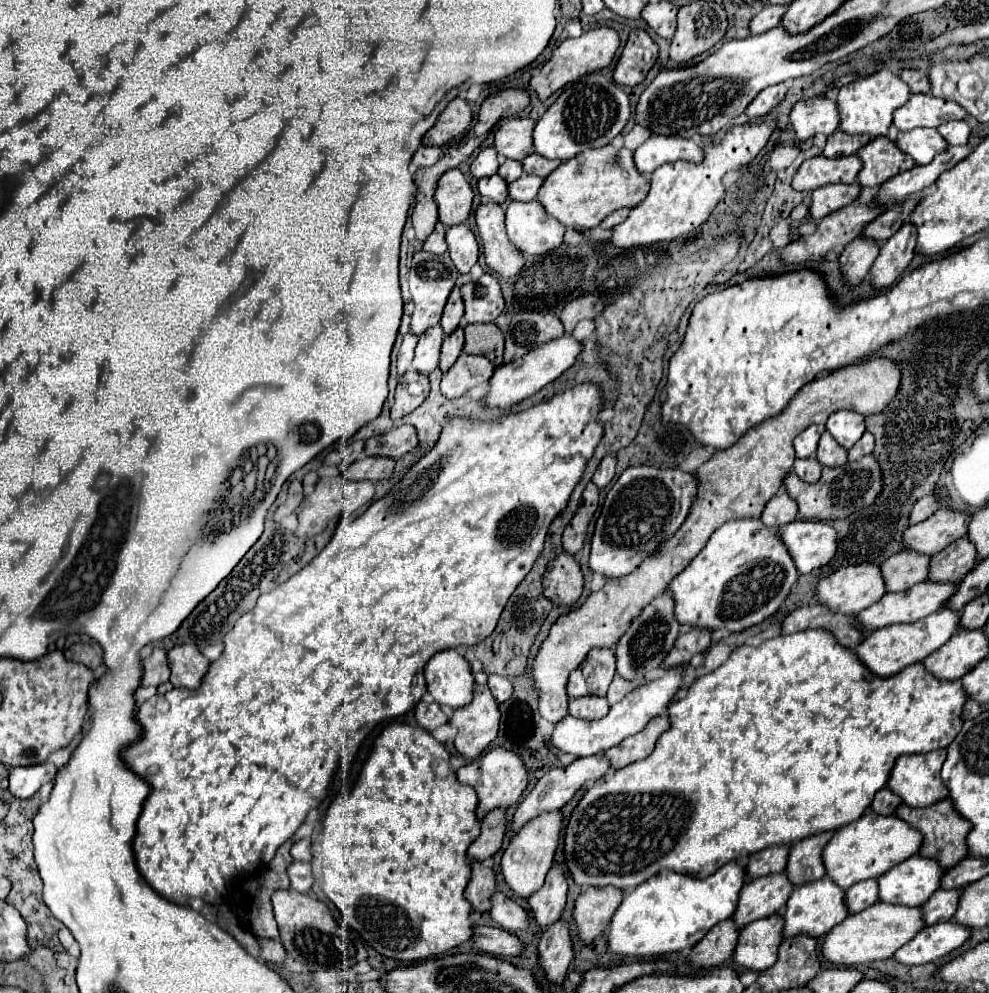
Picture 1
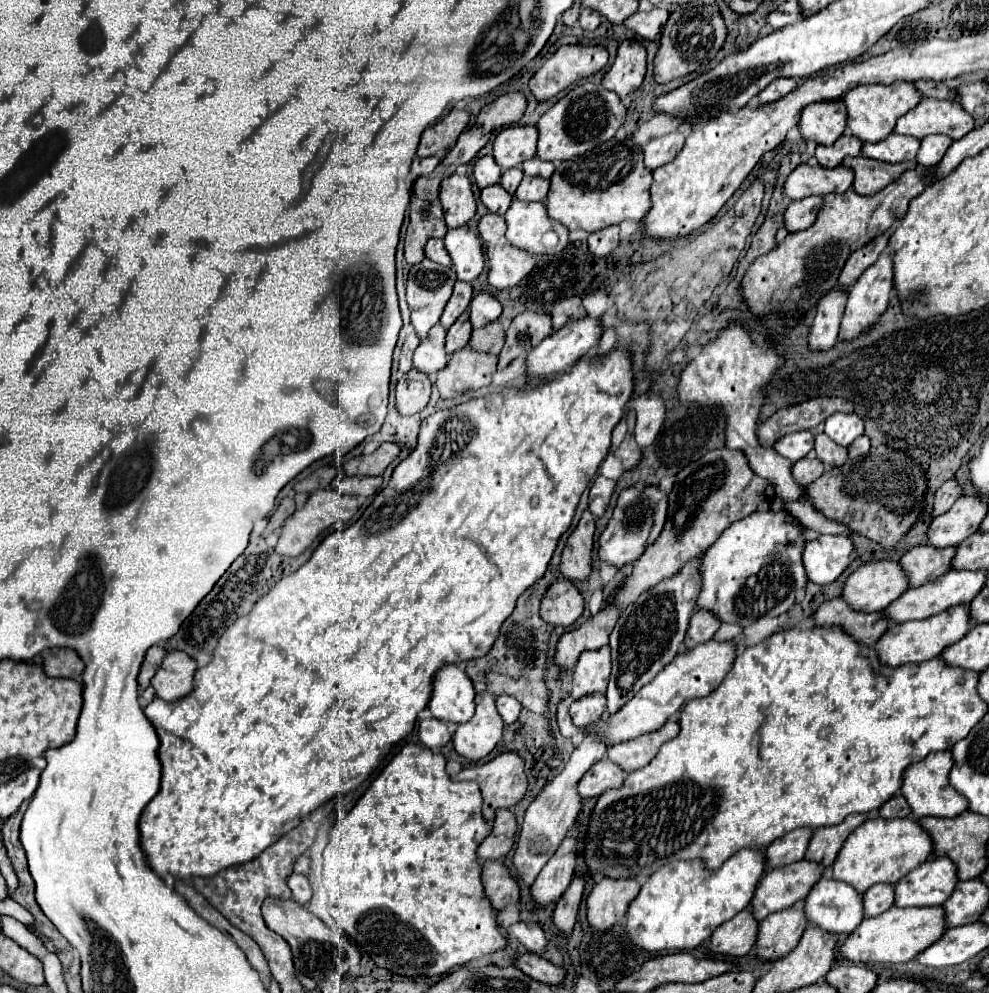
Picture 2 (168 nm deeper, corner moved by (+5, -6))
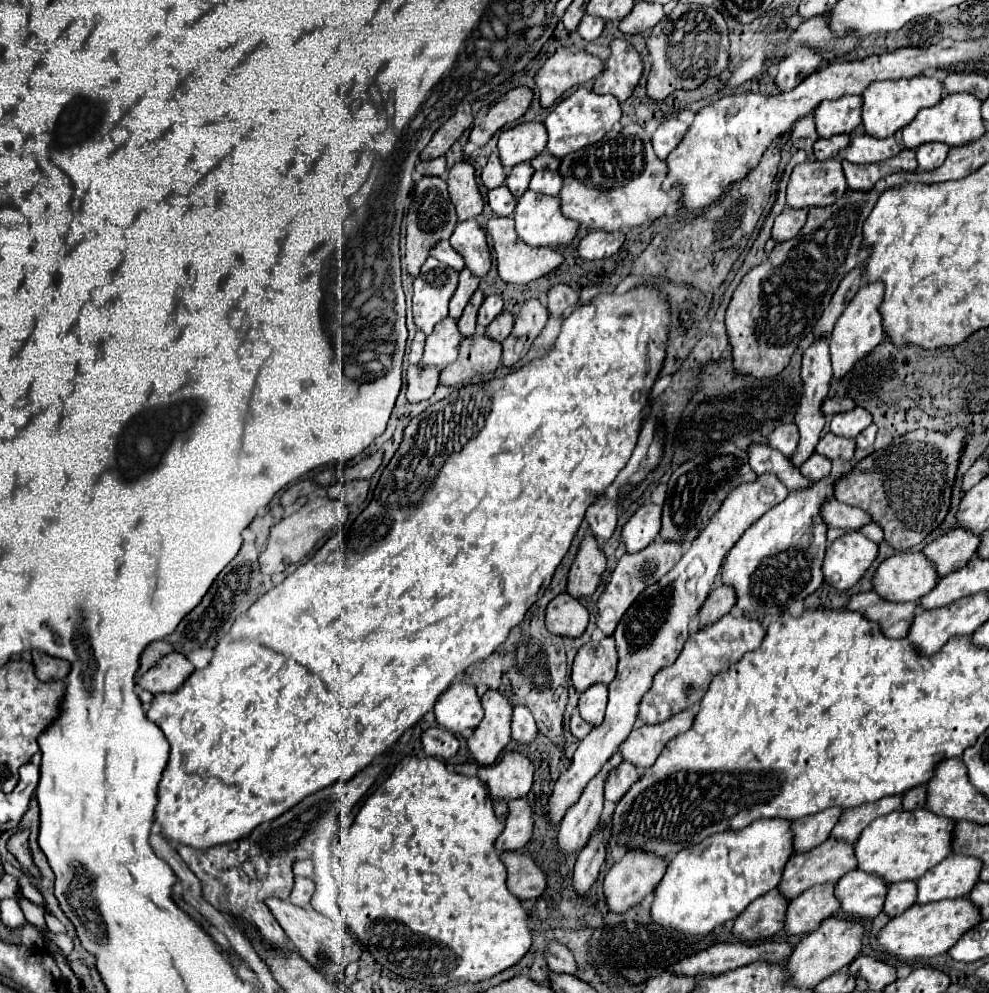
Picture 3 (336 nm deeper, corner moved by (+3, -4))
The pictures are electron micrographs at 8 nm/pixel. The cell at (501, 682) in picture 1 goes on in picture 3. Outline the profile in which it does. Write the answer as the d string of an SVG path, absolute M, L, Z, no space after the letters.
M515 707L513 709L513 739L519 743L533 743L539 735L537 723L531 713L525 711L525 707Z

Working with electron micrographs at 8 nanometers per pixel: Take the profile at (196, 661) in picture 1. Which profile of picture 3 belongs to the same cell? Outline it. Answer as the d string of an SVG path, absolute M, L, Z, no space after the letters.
M169 653L147 673L137 677L137 685L153 695L171 693L181 687L181 683L195 671L195 667L181 653Z

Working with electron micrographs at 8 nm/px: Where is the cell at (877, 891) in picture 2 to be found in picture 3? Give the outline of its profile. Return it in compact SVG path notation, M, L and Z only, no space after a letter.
M901 881L889 885L885 899L885 913L889 917L901 915L915 903L917 903L917 881Z

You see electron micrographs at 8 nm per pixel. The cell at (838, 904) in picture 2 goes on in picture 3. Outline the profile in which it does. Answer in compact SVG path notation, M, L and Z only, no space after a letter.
M853 869L837 881L835 893L841 901L841 913L873 919L883 911L889 885L875 873Z

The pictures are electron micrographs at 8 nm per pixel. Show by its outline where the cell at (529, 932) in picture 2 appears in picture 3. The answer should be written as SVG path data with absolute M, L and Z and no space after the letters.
M551 941L549 943L549 951L547 951L547 963L551 967L553 973L565 973L565 975L577 975L577 961L573 957L573 953L563 947L561 943Z

